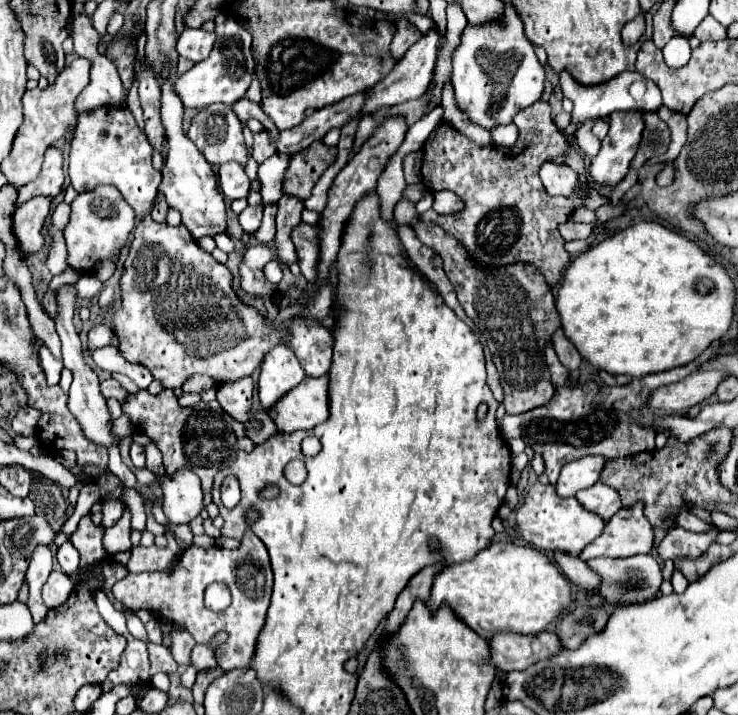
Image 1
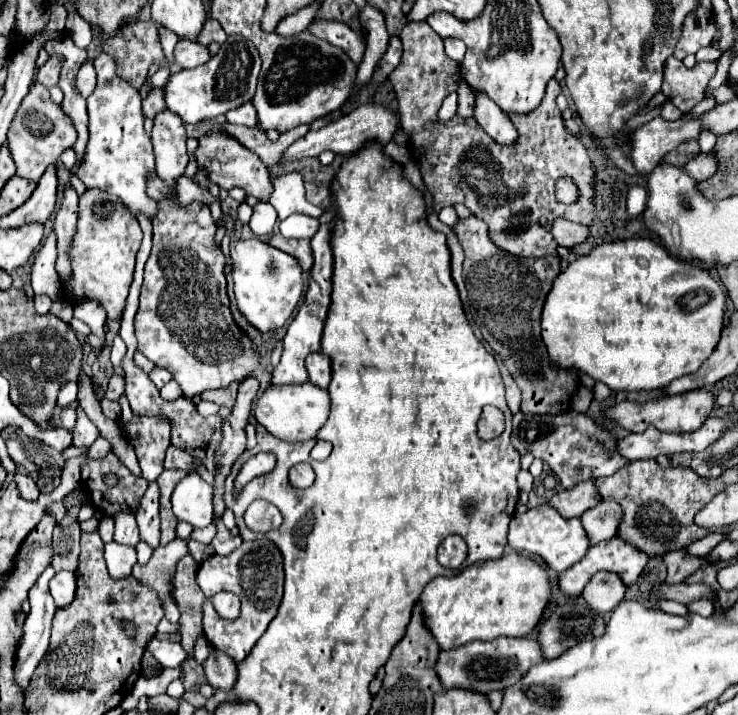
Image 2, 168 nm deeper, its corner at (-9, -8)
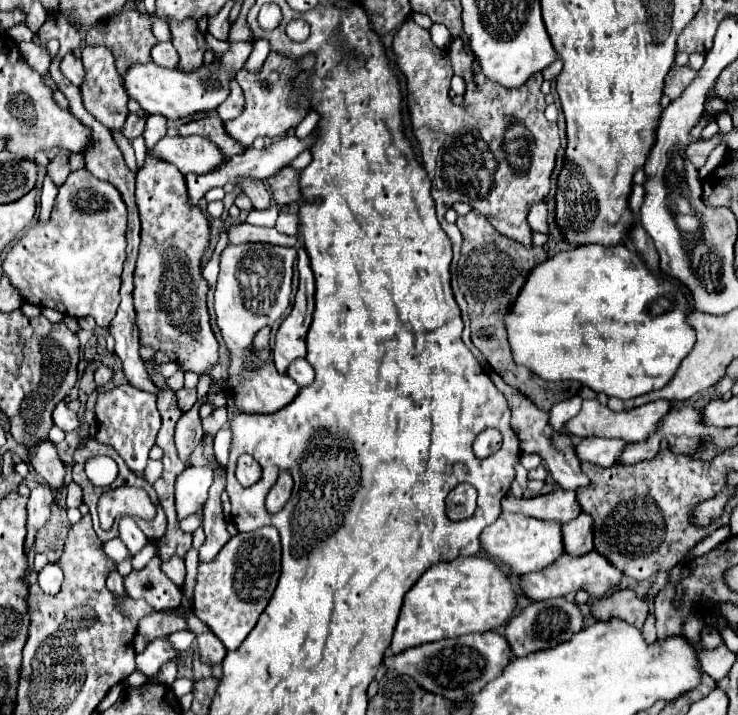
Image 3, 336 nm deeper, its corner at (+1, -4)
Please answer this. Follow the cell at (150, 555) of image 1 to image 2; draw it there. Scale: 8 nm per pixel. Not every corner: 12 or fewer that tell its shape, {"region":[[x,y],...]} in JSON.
{"region":[[178,562],[174,600],[180,606],[182,646],[192,654],[202,636],[204,594],[196,586],[198,564]]}

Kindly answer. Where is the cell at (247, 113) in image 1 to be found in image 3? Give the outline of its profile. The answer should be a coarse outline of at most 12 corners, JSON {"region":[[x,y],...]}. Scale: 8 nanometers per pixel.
{"region":[[236,80],[226,102],[216,110],[226,122],[236,118],[244,108],[244,96]]}

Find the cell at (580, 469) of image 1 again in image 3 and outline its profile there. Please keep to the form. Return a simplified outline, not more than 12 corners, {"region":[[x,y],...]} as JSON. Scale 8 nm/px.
{"region":[[576,492],[502,500],[502,510],[562,524],[582,512]]}

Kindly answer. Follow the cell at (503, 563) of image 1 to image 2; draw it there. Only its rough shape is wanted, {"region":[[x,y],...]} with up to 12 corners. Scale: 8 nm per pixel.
{"region":[[516,552],[434,578],[420,596],[440,650],[524,638],[550,600]]}

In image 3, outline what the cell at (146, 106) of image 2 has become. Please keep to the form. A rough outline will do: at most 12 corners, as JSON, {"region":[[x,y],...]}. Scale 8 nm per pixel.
{"region":[[128,114],[124,136],[128,140],[144,132],[148,114]]}

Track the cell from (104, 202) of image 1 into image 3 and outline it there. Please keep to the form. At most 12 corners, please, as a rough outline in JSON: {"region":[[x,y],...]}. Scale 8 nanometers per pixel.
{"region":[[84,168],[2,268],[22,298],[108,328],[126,206]]}

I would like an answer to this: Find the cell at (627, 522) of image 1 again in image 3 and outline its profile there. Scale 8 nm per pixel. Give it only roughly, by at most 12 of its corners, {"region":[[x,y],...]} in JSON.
{"region":[[592,550],[522,576],[532,600],[618,590],[620,570]]}

